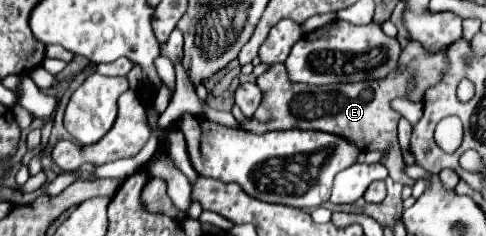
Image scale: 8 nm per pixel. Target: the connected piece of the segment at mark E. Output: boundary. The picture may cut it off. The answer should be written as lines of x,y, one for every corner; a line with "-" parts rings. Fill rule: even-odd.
409,41
401,53
399,67
395,73
391,73
383,81
361,81
361,83
345,83
345,85
299,85
293,83
287,77
287,69
283,63
275,63
265,75
257,77
259,89
263,91
263,101
255,115
243,123
247,131
253,133
267,133
275,129
319,129
327,133
339,133
359,145
363,151
371,149
387,149
389,155
381,161
387,169
393,181
401,185
413,185
413,179
405,173
405,161
397,143
397,123
401,115
391,107
393,99
407,99
411,103
423,101
423,93
427,87
439,83
443,79
443,73
447,71
447,51
435,53
423,53
423,45
415,45
415,41
-
411,73
415,73
415,93
407,93
407,85
411,83

